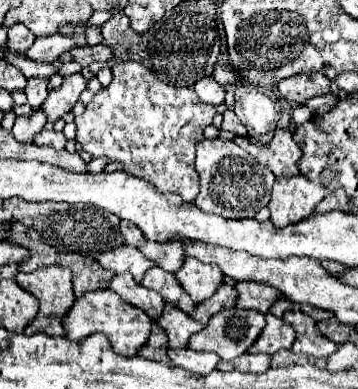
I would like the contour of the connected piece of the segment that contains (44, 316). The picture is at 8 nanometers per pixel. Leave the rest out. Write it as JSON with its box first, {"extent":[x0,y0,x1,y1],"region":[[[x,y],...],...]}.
{"extent":[17,266,75,336],"region":[[[47,266],[31,274],[17,274],[17,284],[39,300],[39,312],[25,328],[27,334],[45,332],[49,336],[65,336],[61,318],[75,302],[71,270],[63,266]]]}

